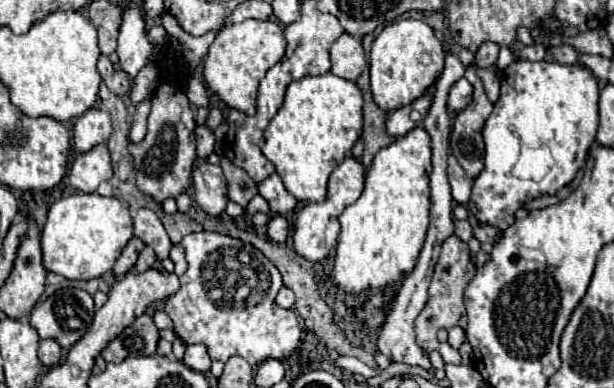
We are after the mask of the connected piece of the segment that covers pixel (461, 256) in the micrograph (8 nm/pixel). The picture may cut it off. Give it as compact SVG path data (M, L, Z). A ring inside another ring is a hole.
M450 235L450 237L442 243L442 251L440 251L440 257L438 257L438 261L436 261L434 275L432 275L432 281L430 281L430 287L428 287L428 301L426 301L424 309L420 311L420 315L418 315L416 321L414 321L416 343L418 343L420 347L422 347L422 313L424 313L424 319L426 319L426 323L428 323L428 327L430 327L432 331L456 327L456 325L458 325L458 319L466 313L462 295L464 295L464 289L468 287L468 283L472 281L474 275L476 275L476 267L474 267L474 263L470 261L468 243L462 241L462 239L456 237L456 235Z

